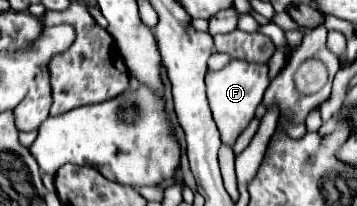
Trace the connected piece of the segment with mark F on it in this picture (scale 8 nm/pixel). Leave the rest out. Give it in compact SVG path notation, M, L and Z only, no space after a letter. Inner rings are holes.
M232 60L228 66L224 66L218 72L212 72L212 70L206 72L210 110L214 114L216 126L220 130L222 142L226 146L234 146L238 136L244 132L244 128L256 116L256 108L262 102L262 96L264 96L264 90L268 88L268 84L270 84L270 80L268 80L268 66L266 64Z

